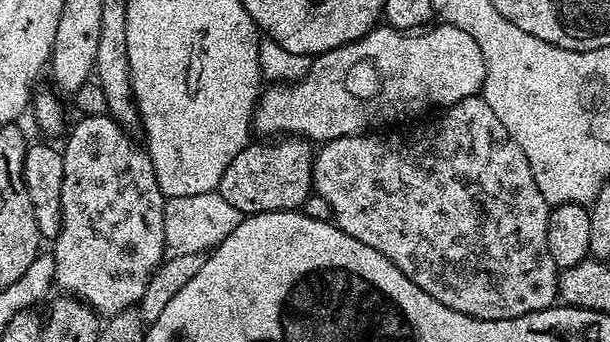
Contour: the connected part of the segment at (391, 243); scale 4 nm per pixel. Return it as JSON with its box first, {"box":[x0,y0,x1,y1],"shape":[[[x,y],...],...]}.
{"box":[312,95,558,321],"shape":[[[471,95],[458,101],[453,107],[441,110],[440,115],[429,127],[421,131],[412,131],[409,135],[380,135],[384,133],[361,133],[347,135],[325,142],[315,152],[312,160],[312,186],[315,194],[326,197],[332,210],[332,219],[354,241],[362,241],[362,245],[370,245],[370,249],[378,249],[382,257],[386,257],[414,285],[418,285],[430,297],[442,301],[450,309],[458,313],[466,313],[475,319],[486,321],[502,321],[522,317],[526,313],[538,313],[542,309],[553,306],[557,302],[558,292],[556,280],[558,269],[554,265],[554,257],[550,257],[550,249],[546,249],[546,225],[550,210],[546,197],[538,193],[538,185],[534,185],[534,173],[530,173],[530,161],[526,161],[526,153],[518,149],[518,141],[506,133],[506,125],[498,121],[494,109],[486,105],[480,95]]]}

